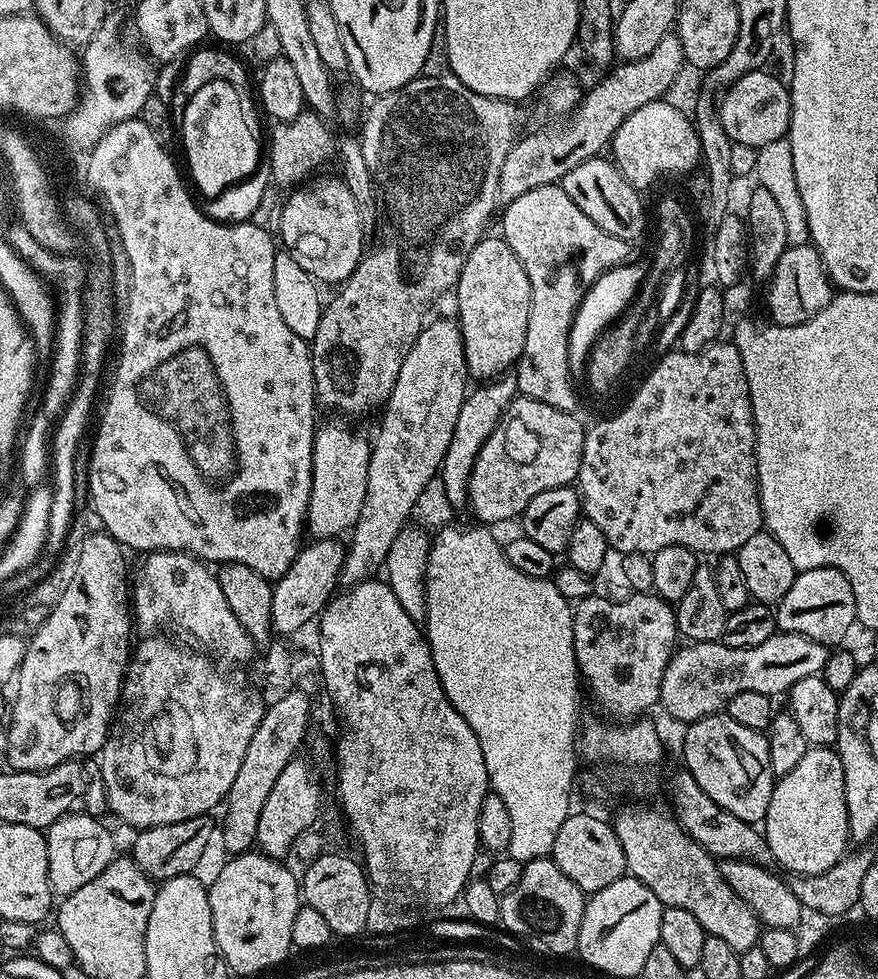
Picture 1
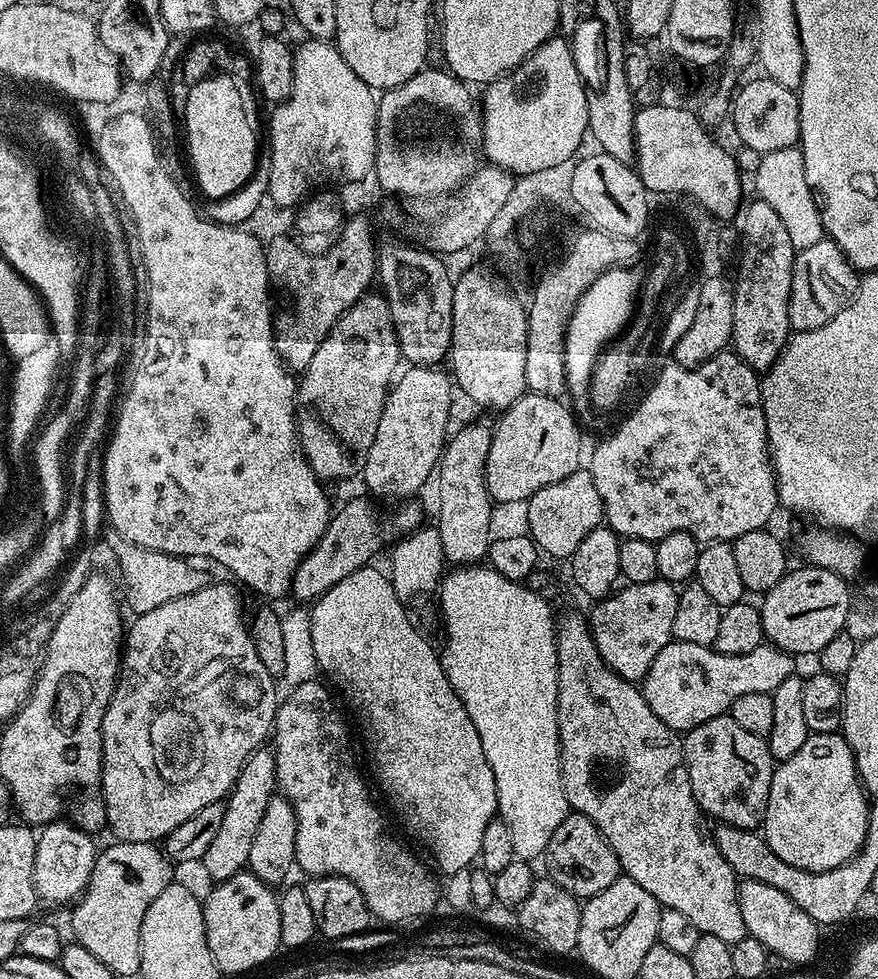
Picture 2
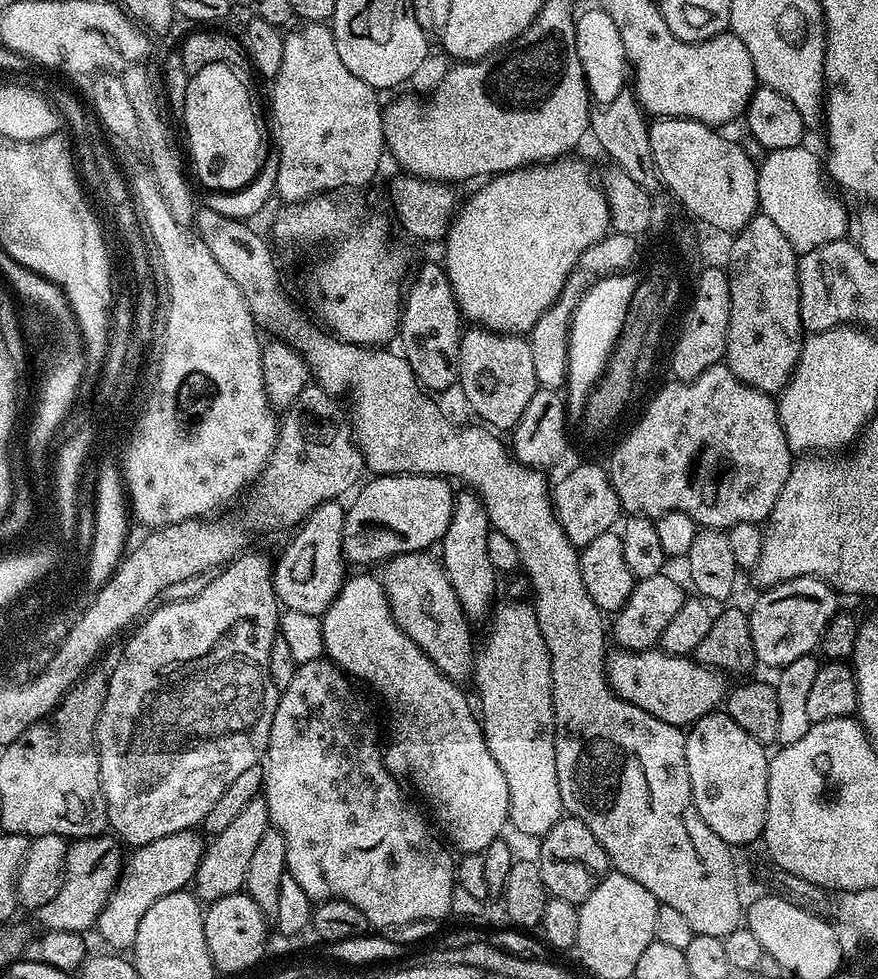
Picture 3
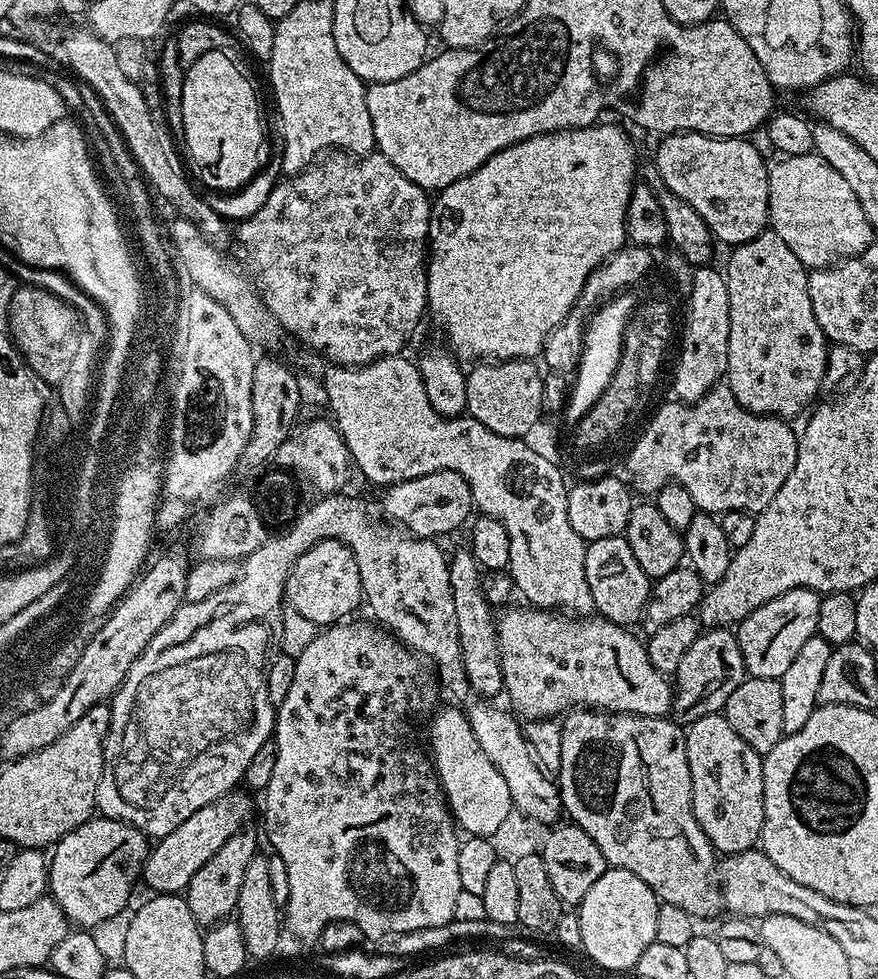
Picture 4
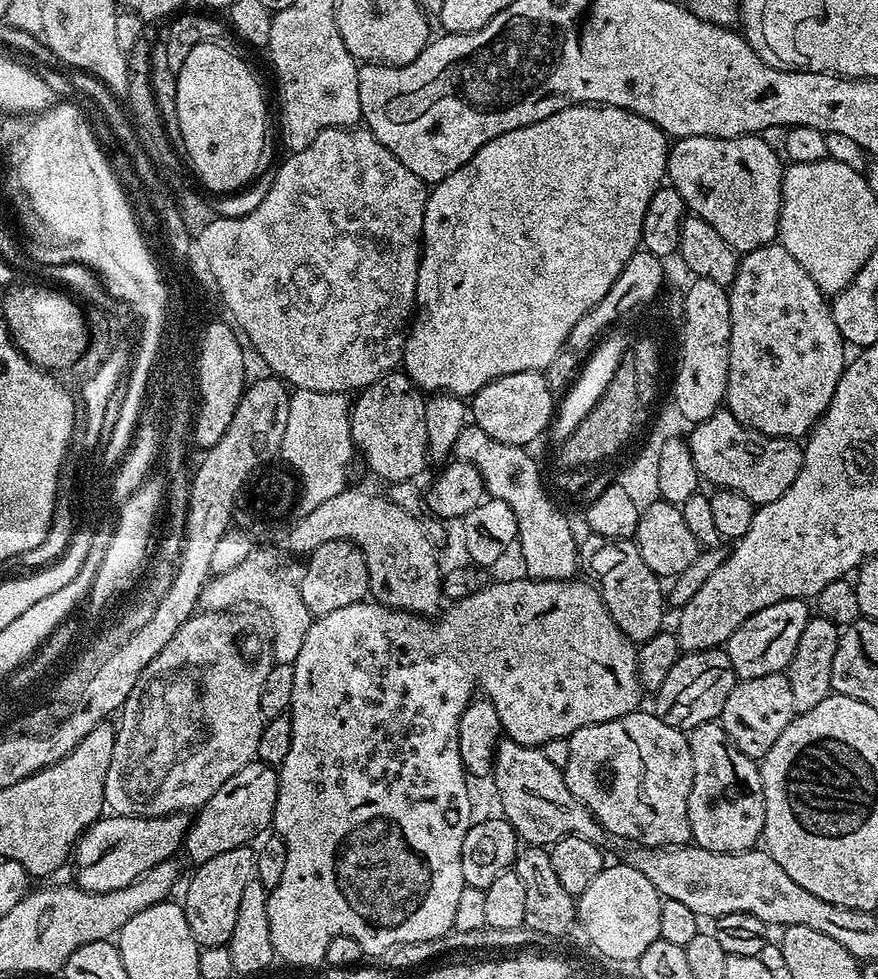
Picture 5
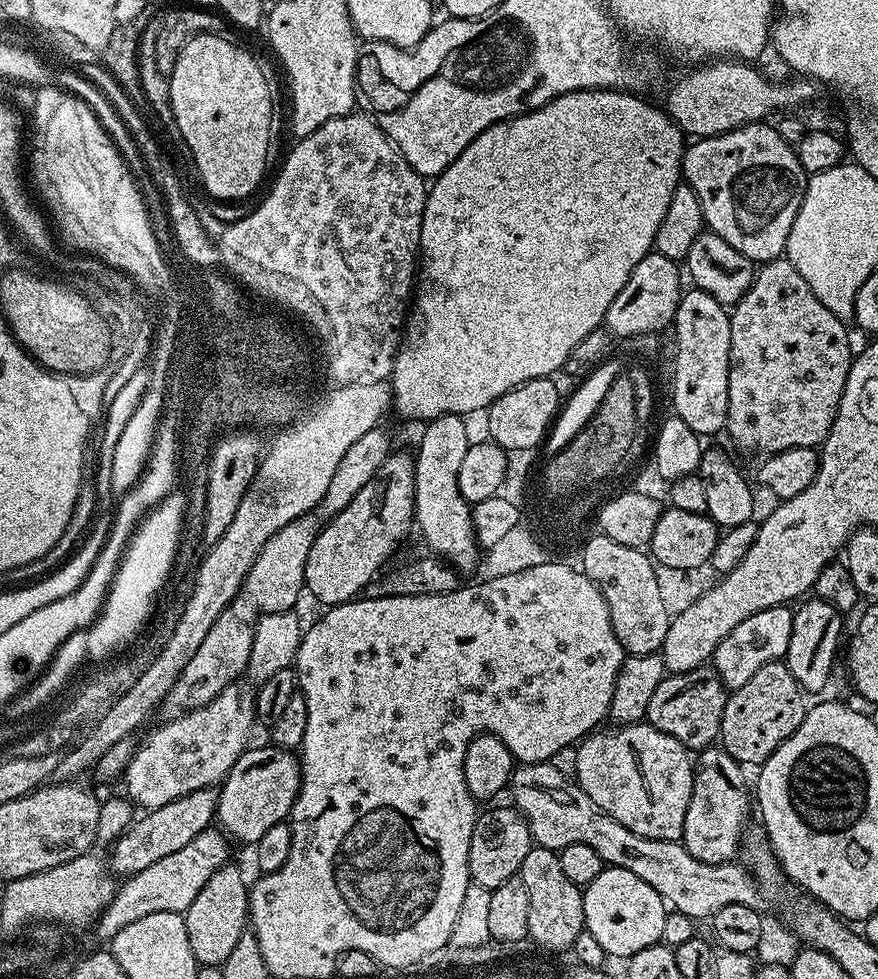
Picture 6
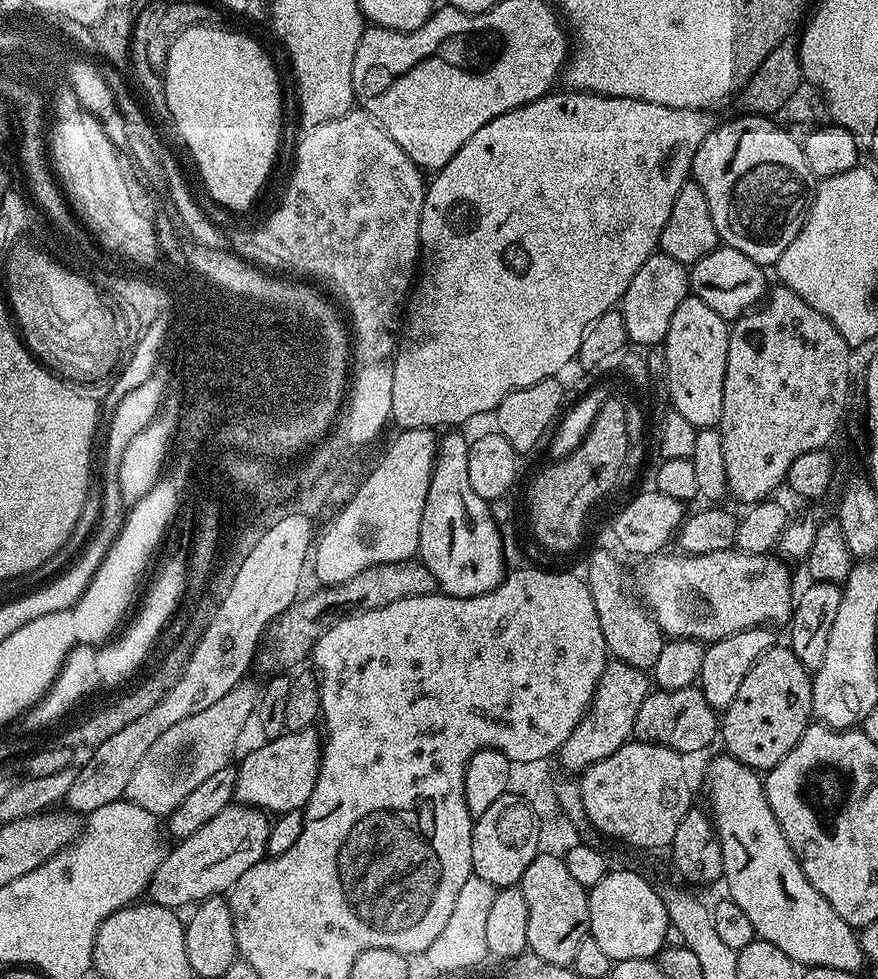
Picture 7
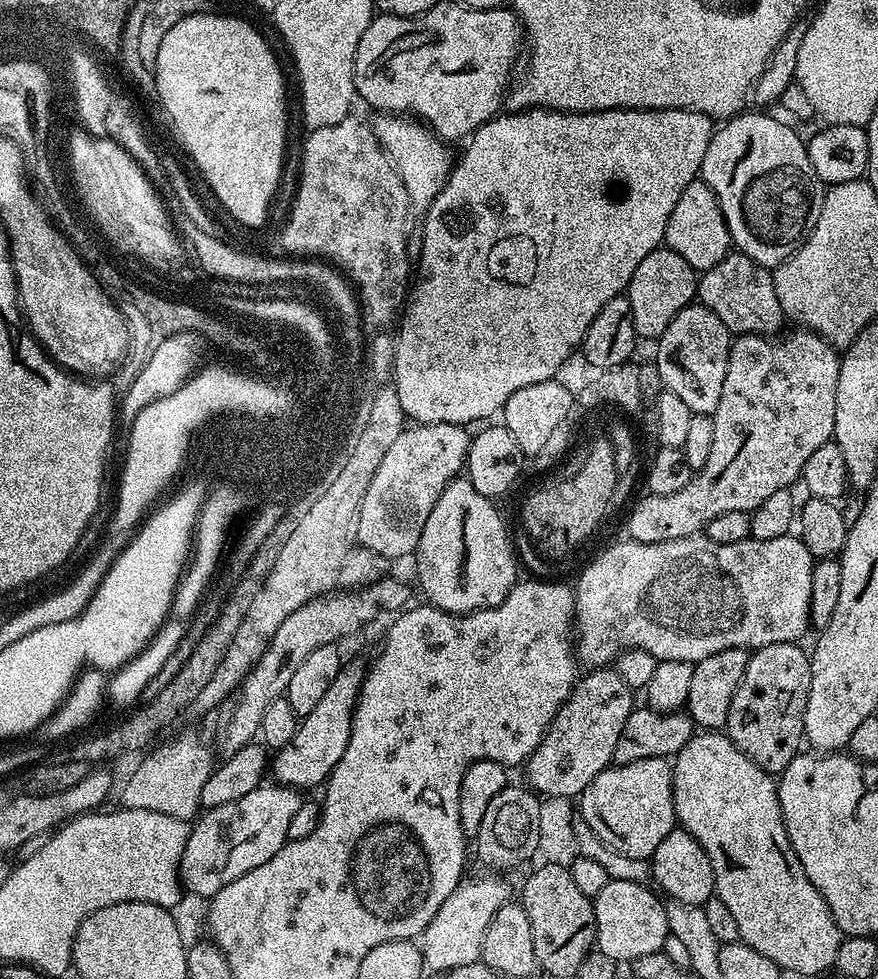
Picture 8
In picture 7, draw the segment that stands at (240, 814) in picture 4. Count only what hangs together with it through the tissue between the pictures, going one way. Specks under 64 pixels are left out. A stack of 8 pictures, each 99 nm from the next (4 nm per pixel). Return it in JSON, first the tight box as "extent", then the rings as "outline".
{"extent":[235,727,322,814],"outline":[[[315,727],[297,732],[285,731],[283,736],[273,740],[265,739],[261,748],[248,752],[244,761],[236,768],[235,799],[242,804],[249,804],[251,808],[259,808],[269,814],[279,814],[290,810],[303,810],[308,800],[314,794],[314,782],[318,782],[320,769],[320,753],[322,751],[322,736]]]}

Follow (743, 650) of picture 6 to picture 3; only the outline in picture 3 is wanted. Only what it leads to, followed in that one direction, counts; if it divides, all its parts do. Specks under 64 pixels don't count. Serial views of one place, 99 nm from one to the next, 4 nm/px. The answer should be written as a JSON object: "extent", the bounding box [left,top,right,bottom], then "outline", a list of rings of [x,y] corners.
{"extent":[748,576,838,670],"outline":[[[799,576],[759,594],[756,605],[748,612],[757,665],[779,670],[794,662],[794,658],[813,655],[824,638],[826,626],[838,611],[836,589],[816,576]]]}

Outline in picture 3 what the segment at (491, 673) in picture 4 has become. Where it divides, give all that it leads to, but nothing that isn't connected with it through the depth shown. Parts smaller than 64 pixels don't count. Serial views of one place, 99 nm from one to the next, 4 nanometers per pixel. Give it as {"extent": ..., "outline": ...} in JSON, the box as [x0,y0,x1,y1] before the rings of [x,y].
{"extent":[440,490,498,621],"outline":[[[470,490],[459,491],[456,495],[454,514],[451,515],[450,526],[440,543],[440,561],[454,588],[455,596],[469,621],[484,621],[491,615],[494,608],[492,598],[496,590],[498,573],[487,553],[489,534],[492,531],[484,504]]]}

